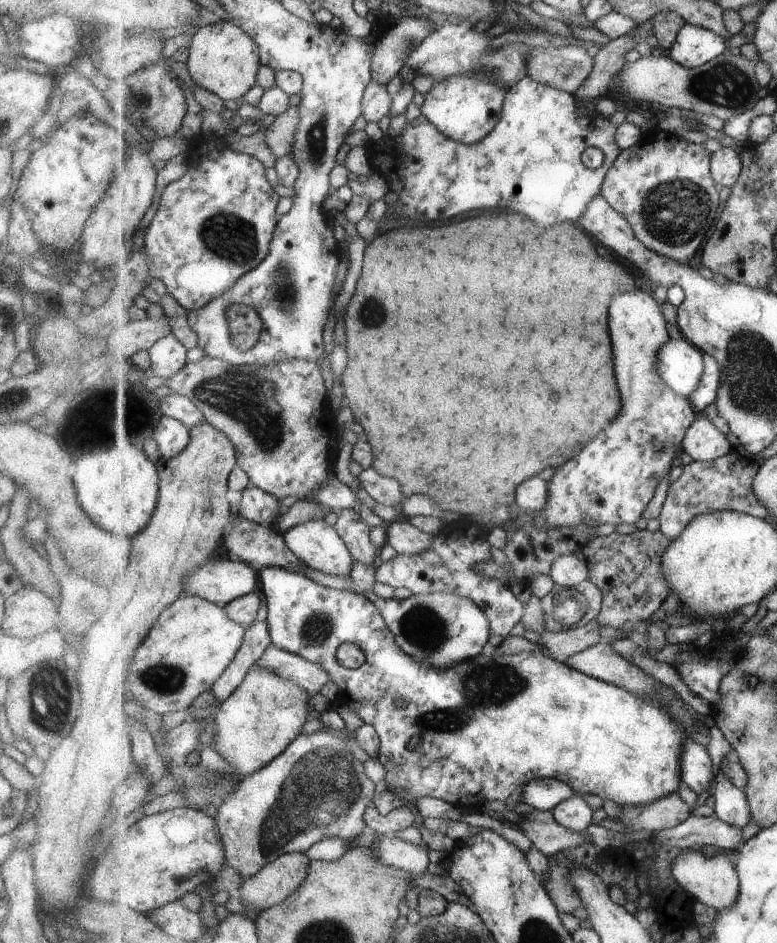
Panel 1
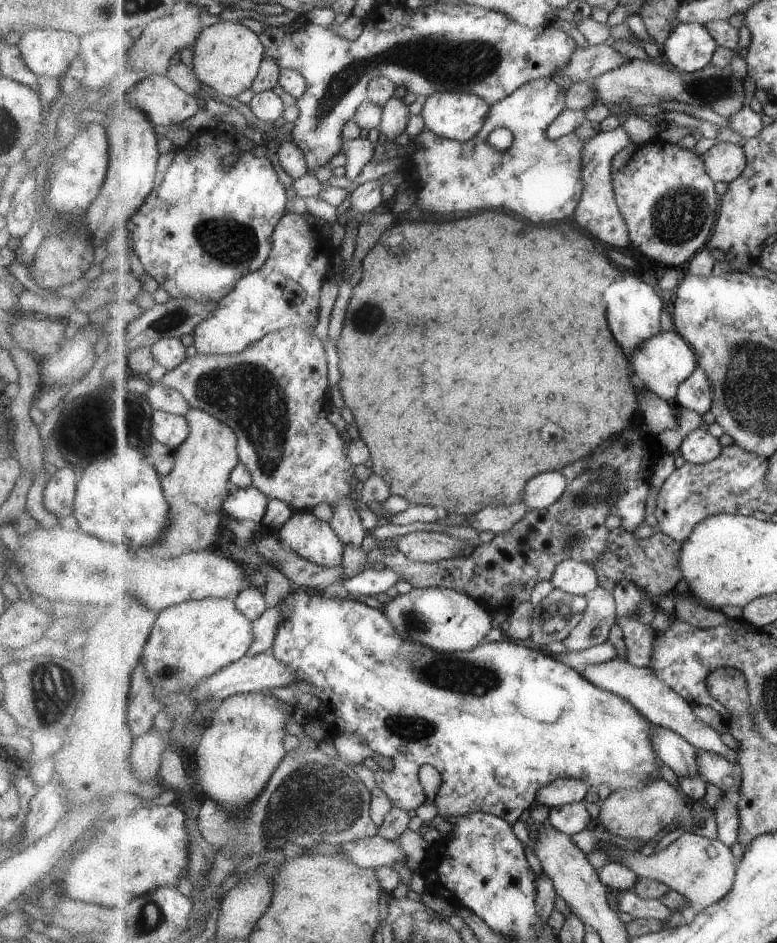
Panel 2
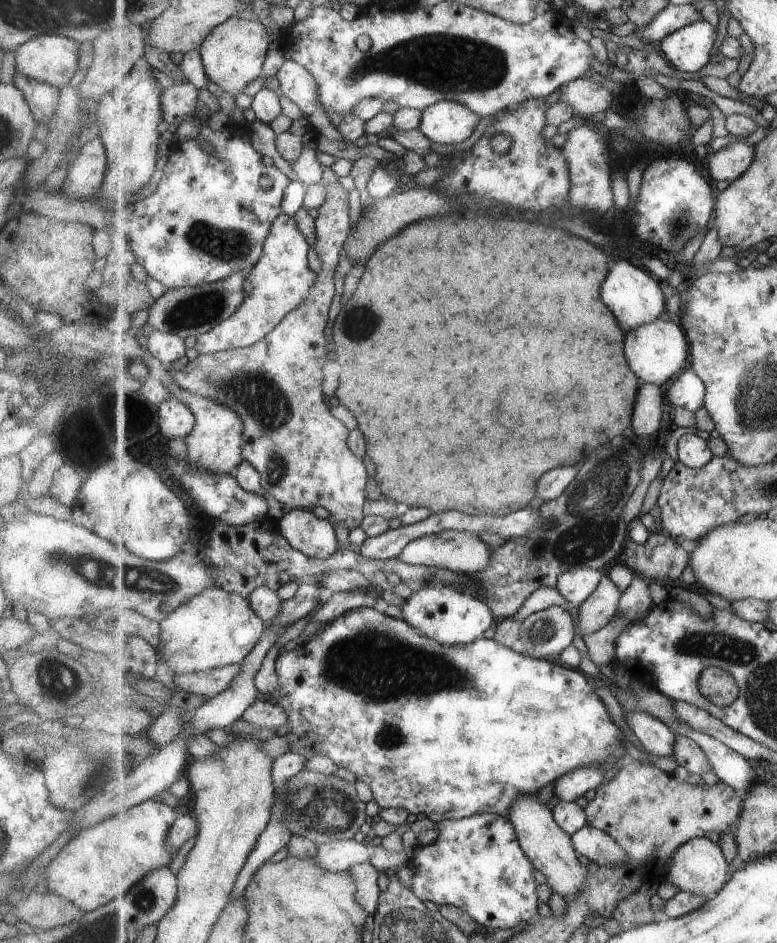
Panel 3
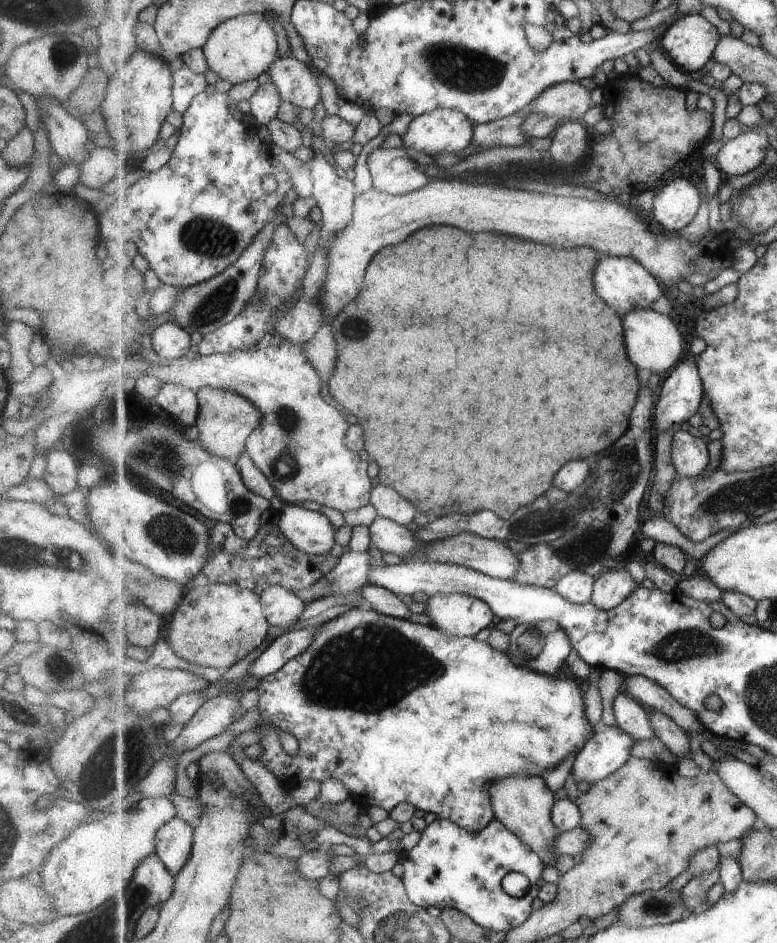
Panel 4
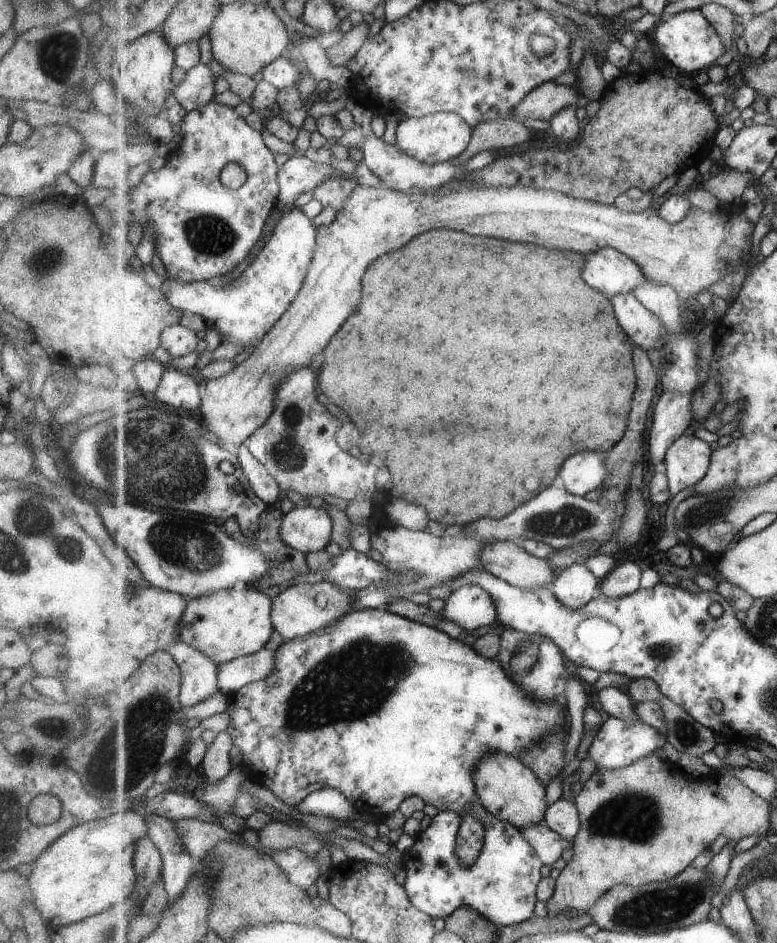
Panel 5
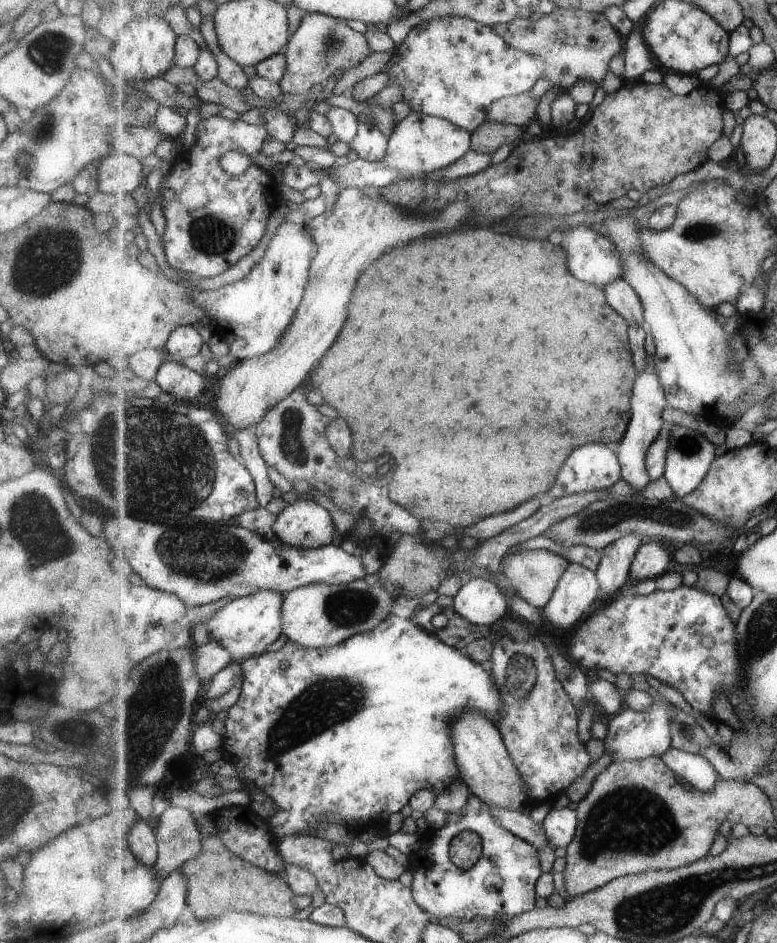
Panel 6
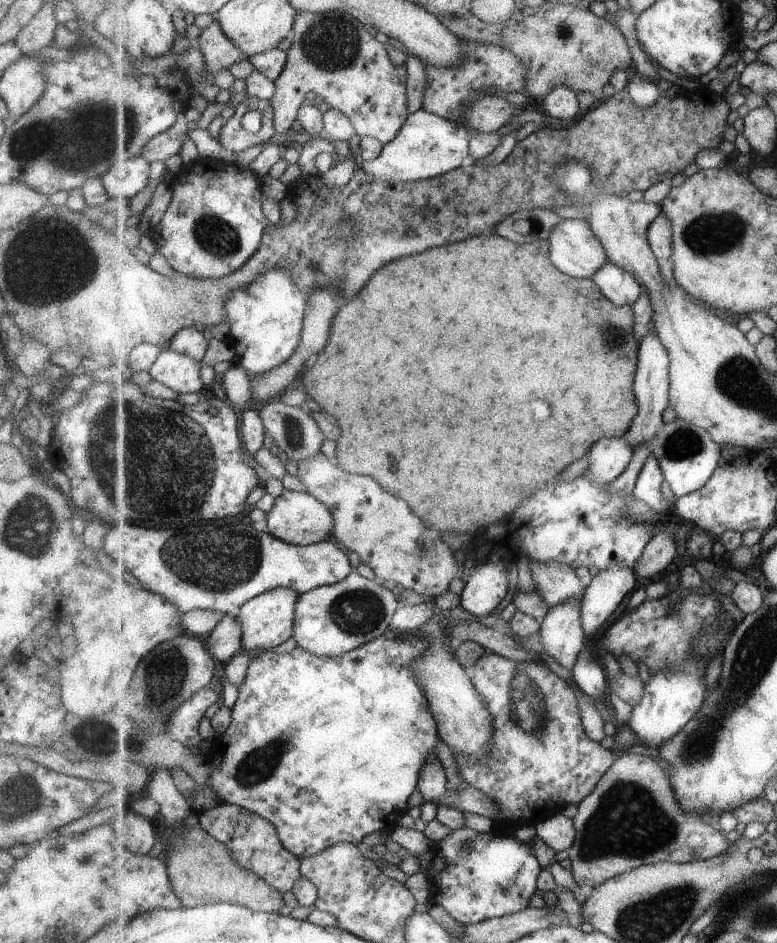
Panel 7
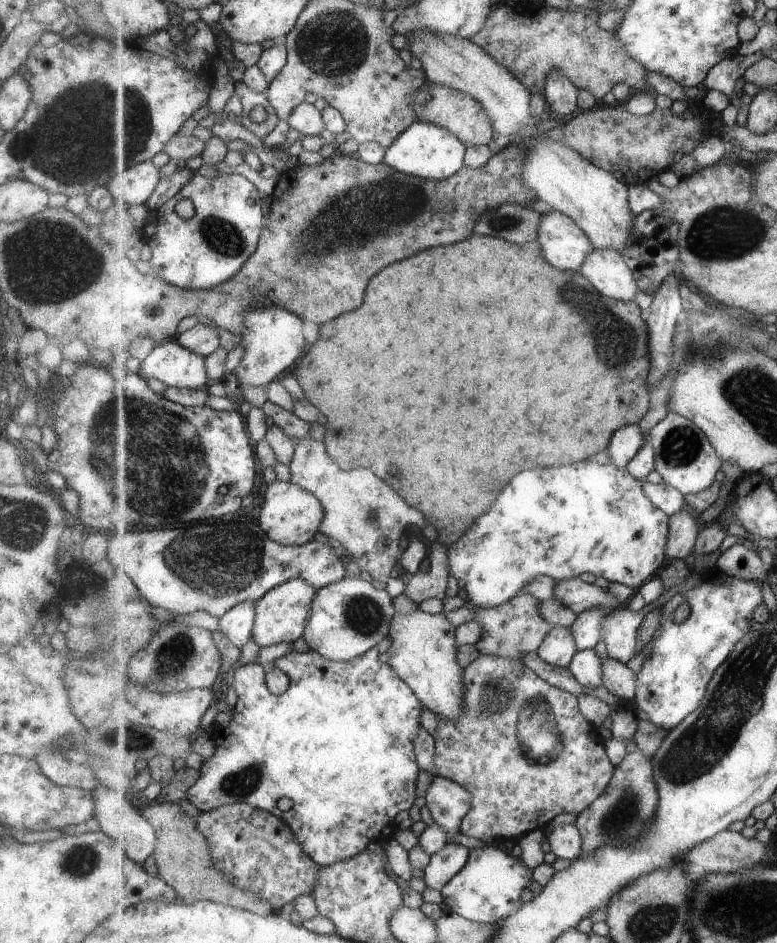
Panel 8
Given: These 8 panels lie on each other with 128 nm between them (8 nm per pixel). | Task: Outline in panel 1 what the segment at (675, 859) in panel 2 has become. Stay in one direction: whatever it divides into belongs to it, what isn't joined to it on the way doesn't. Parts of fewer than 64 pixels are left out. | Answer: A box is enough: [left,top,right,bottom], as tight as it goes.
[672,846,740,909]

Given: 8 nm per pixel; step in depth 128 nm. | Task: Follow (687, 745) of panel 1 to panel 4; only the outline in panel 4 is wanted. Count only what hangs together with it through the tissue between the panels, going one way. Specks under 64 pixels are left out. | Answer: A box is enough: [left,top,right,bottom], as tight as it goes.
[613,693,657,740]

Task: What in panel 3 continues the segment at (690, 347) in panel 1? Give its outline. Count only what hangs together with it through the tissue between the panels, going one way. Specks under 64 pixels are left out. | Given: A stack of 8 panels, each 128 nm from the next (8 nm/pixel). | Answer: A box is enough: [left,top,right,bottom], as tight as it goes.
[625,318,689,387]

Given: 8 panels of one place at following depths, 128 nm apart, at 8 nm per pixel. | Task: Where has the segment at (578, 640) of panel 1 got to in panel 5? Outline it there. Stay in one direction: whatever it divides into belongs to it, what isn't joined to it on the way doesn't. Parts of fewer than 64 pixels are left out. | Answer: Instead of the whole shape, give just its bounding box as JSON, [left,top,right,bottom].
[601,562,641,598]

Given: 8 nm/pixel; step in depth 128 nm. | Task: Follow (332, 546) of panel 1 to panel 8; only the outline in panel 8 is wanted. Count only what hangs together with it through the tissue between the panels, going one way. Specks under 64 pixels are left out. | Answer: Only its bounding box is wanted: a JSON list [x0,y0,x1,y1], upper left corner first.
[258,480,325,546]

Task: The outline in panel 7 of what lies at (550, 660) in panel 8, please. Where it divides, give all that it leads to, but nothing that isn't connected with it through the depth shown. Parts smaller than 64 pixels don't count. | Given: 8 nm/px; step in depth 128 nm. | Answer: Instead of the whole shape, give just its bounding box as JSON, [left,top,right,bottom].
[540,601,588,671]

